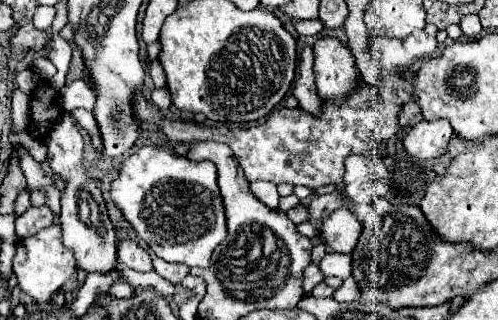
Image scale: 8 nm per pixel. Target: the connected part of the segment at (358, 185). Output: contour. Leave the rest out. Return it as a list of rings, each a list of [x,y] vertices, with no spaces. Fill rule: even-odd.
[[[348,155],[344,183],[346,197],[352,201],[353,212],[362,222],[372,210],[372,201],[388,193],[390,173],[380,157]]]

